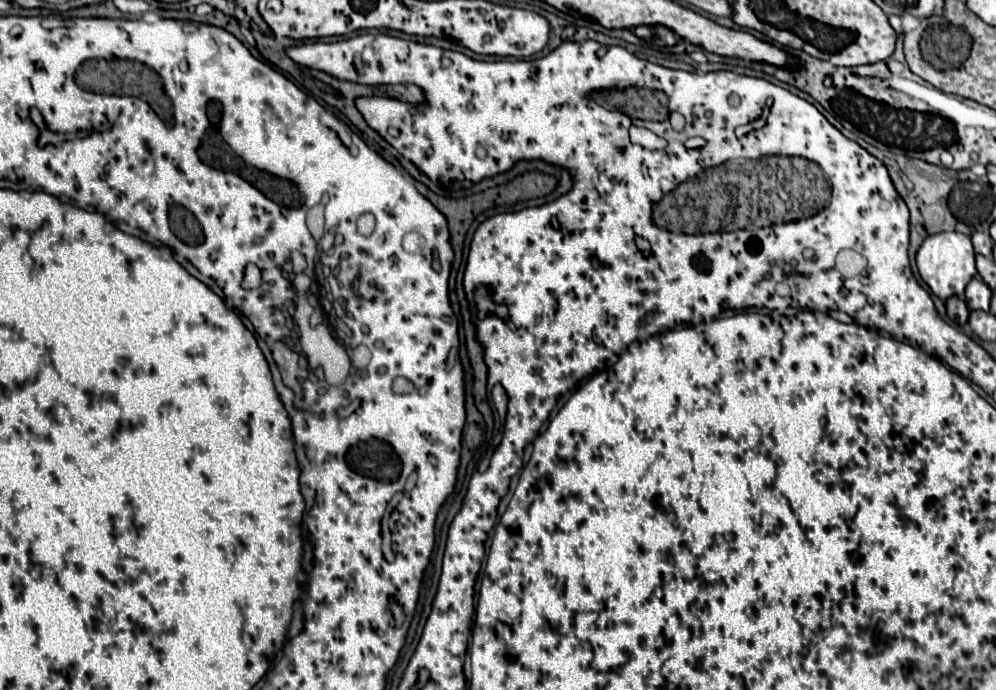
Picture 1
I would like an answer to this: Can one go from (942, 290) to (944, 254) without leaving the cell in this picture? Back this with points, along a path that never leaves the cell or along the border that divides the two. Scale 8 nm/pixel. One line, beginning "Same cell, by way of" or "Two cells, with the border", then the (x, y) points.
Same cell, by way of (948, 272)

